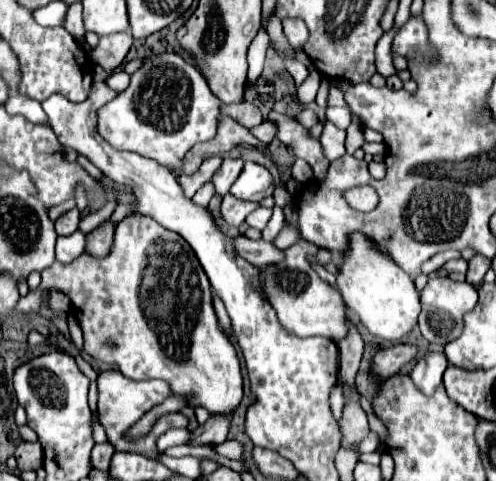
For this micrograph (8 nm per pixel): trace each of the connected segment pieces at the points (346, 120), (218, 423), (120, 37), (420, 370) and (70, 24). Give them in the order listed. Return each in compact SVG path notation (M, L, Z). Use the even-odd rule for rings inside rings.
M328 108L326 110L326 120L332 122L334 126L346 130L350 126L350 112L346 108Z
M210 416L210 420L204 426L198 426L198 430L190 434L188 444L192 444L192 446L208 446L208 444L218 446L218 444L222 444L226 440L226 436L228 436L230 420L232 418L216 420L216 418Z
M118 32L118 34L108 34L108 36L100 36L98 46L90 52L90 58L100 64L106 72L112 72L114 68L118 68L130 46L132 46L132 34L130 32Z
M432 352L426 358L418 360L410 378L424 396L432 396L436 392L436 388L442 384L442 374L444 374L446 366L448 366L446 356Z
M80 2L76 4L70 4L68 8L68 14L66 14L66 22L64 22L64 28L76 38L76 40L82 40L84 38L84 20L82 20L82 6Z

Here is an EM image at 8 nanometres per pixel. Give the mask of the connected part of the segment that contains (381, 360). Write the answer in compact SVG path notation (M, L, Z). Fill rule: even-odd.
M396 344L388 350L380 350L376 354L376 358L372 360L372 374L388 378L392 374L396 374L402 366L406 366L408 362L412 362L418 354L418 346L416 344Z

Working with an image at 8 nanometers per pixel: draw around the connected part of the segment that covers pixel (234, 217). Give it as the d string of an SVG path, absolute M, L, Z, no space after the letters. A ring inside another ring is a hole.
M226 194L224 200L222 200L222 206L220 206L220 212L222 212L222 218L230 224L230 226L236 226L240 228L246 220L246 216L250 212L254 212L260 204L256 202L244 202L244 200L238 200L238 198L232 198L232 194Z

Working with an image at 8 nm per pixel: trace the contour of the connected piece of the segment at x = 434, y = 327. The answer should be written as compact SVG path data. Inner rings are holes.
M428 280L426 288L420 292L420 302L422 302L422 314L420 314L420 332L422 336L432 342L446 346L454 338L460 336L462 330L462 316L470 312L476 302L478 302L478 292L472 284L468 282L454 282L454 280Z

